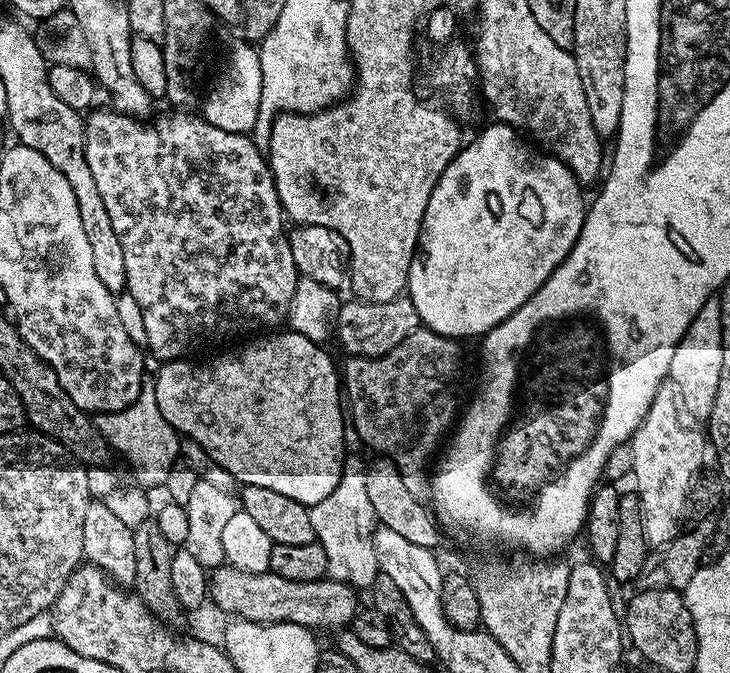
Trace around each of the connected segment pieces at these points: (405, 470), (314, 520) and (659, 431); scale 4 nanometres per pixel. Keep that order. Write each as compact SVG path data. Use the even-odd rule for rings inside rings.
M421 326L384 356L348 356L345 364L342 364L342 392L350 409L351 427L352 424L356 427L361 442L369 444L373 453L388 456L396 463L398 474L402 474L404 485L408 487L410 494L423 501L427 501L430 496L432 455L441 451L461 411L460 375L464 372L464 356L460 353L460 344L459 339L431 332Z
M349 455L344 462L344 471L338 478L338 486L334 486L334 494L322 498L322 502L311 505L308 510L316 543L326 550L328 576L357 590L371 589L376 577L381 575L378 554L374 550L378 521L366 491L365 467L363 459L360 461L358 457Z
M668 386L661 387L650 410L646 410L646 418L630 441L634 454L630 476L632 480L636 479L634 494L642 506L642 526L648 547L652 550L666 547L675 536L680 535L687 494L704 460L705 433L687 428L683 419L685 417L675 391Z

